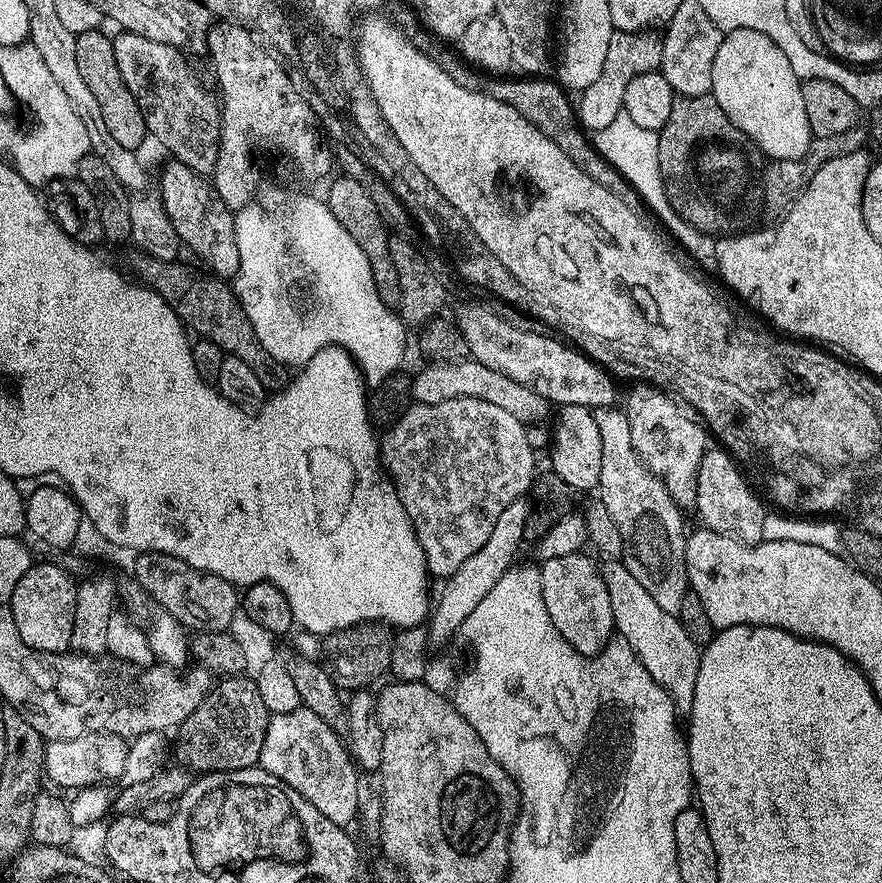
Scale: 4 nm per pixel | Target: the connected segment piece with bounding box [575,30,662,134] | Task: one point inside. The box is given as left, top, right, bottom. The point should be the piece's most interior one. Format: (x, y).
(630, 53)

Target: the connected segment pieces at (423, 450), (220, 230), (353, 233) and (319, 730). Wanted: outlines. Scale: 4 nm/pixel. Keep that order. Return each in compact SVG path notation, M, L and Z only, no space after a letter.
M467 396L433 404L413 403L408 407L401 411L400 417L379 441L382 464L396 487L398 498L402 498L402 506L424 551L429 573L433 577L447 578L485 544L486 538L490 538L502 510L531 489L538 472L536 456L524 429L527 428L525 421L514 418L514 414L506 414L506 410L494 406L494 402Z
M169 159L167 163L168 165L160 172L158 200L169 216L169 222L173 224L181 245L185 249L192 248L193 254L208 267L205 269L209 273L221 278L232 278L232 275L235 277L240 270L240 251L236 241L236 218L233 210L228 208L226 202L216 193L213 185L201 173L190 170L185 164L174 159Z
M341 175L328 188L326 203L329 210L346 226L346 234L358 242L358 250L366 254L366 262L370 262L370 274L374 274L374 286L378 290L378 298L389 306L396 306L400 303L400 291L398 290L398 270L394 270L394 258L390 258L390 229L379 217L377 207L374 206L370 194L365 187L354 182L353 178Z
M301 706L286 714L269 715L259 767L274 774L274 778L286 786L298 790L298 794L302 794L302 798L306 798L306 802L310 802L318 814L326 814L330 822L348 826L361 811L361 773L356 762L341 733L318 718L314 710Z

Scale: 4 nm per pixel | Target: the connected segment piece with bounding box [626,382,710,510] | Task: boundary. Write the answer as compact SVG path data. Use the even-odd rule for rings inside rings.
M640 382L629 388L632 389L628 392L626 411L630 422L630 439L634 442L638 458L663 482L670 498L681 510L695 509L698 466L710 447L708 429L683 407L680 409L663 387Z

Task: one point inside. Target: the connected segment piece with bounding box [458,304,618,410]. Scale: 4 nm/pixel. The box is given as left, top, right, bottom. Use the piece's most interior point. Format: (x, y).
(562, 375)

